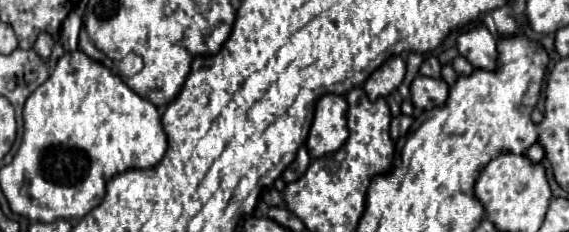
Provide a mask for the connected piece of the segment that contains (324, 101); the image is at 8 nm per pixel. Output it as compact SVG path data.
M339 94L323 96L315 106L315 116L307 140L309 156L323 158L343 146L347 140L347 100Z

